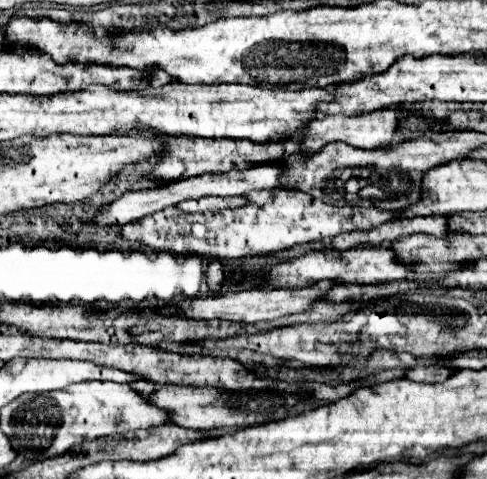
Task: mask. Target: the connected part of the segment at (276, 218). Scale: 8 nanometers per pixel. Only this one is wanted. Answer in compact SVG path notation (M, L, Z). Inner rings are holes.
M274 189L274 191L258 191L250 193L248 197L250 205L238 207L238 209L224 209L224 211L214 211L214 213L184 213L178 207L162 209L150 217L142 217L138 221L126 223L122 227L122 239L146 245L154 251L170 251L176 255L200 255L200 257L210 257L210 259L240 259L248 255L270 255L276 251L292 249L294 245L302 243L312 243L312 241L330 241L340 233L350 233L350 231L370 231L374 227L380 227L382 223L392 221L398 217L398 211L380 211L374 207L334 207L326 205L324 201L318 201L310 197L308 193L302 193L298 189L286 191L286 189Z

